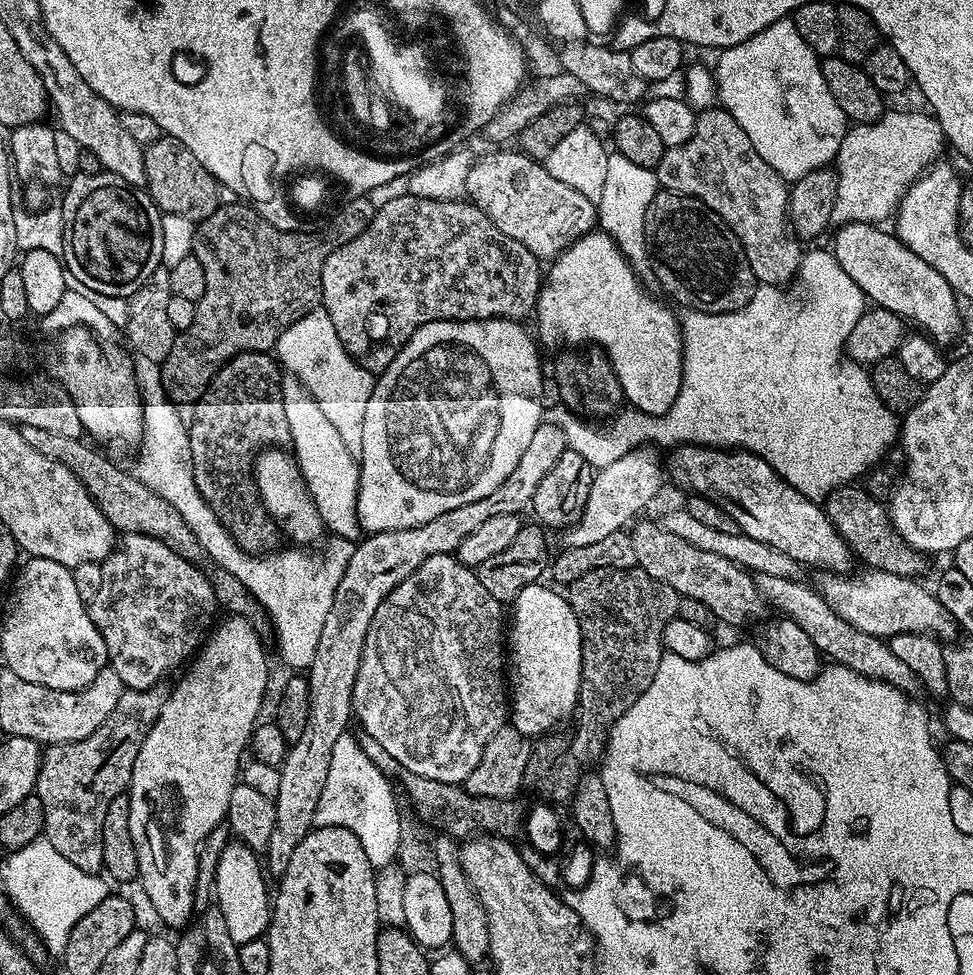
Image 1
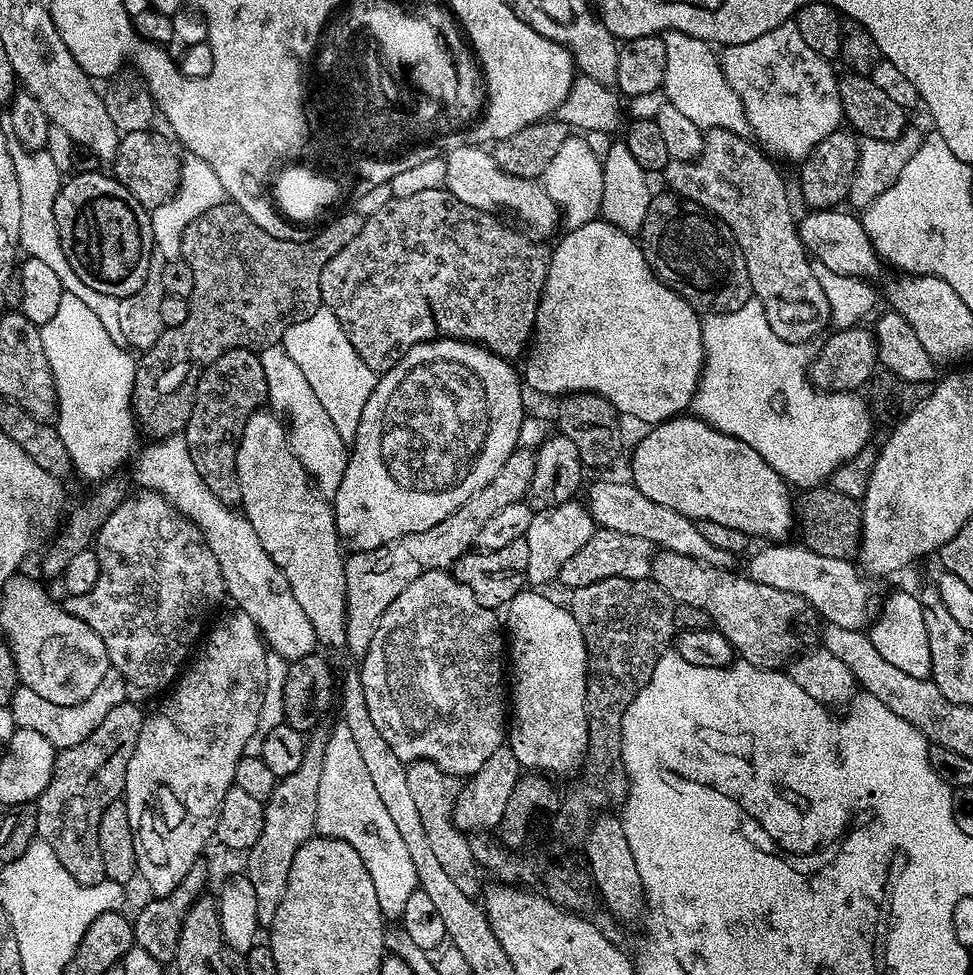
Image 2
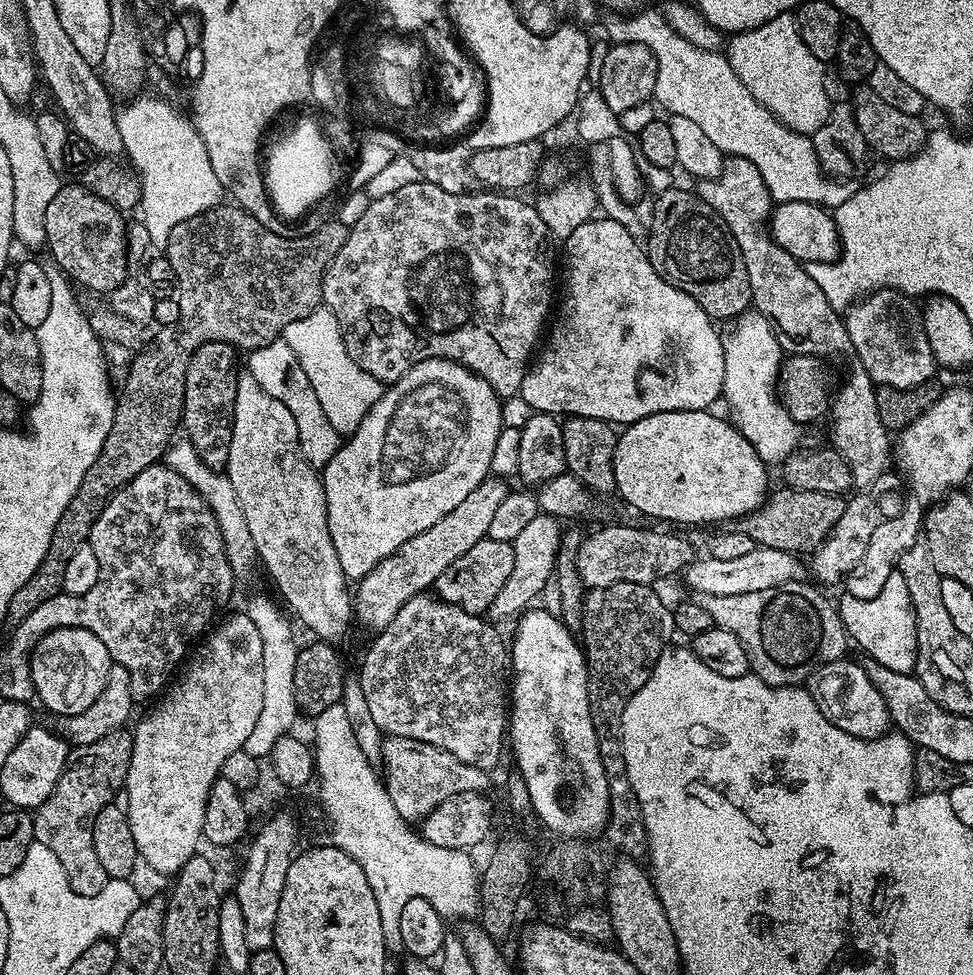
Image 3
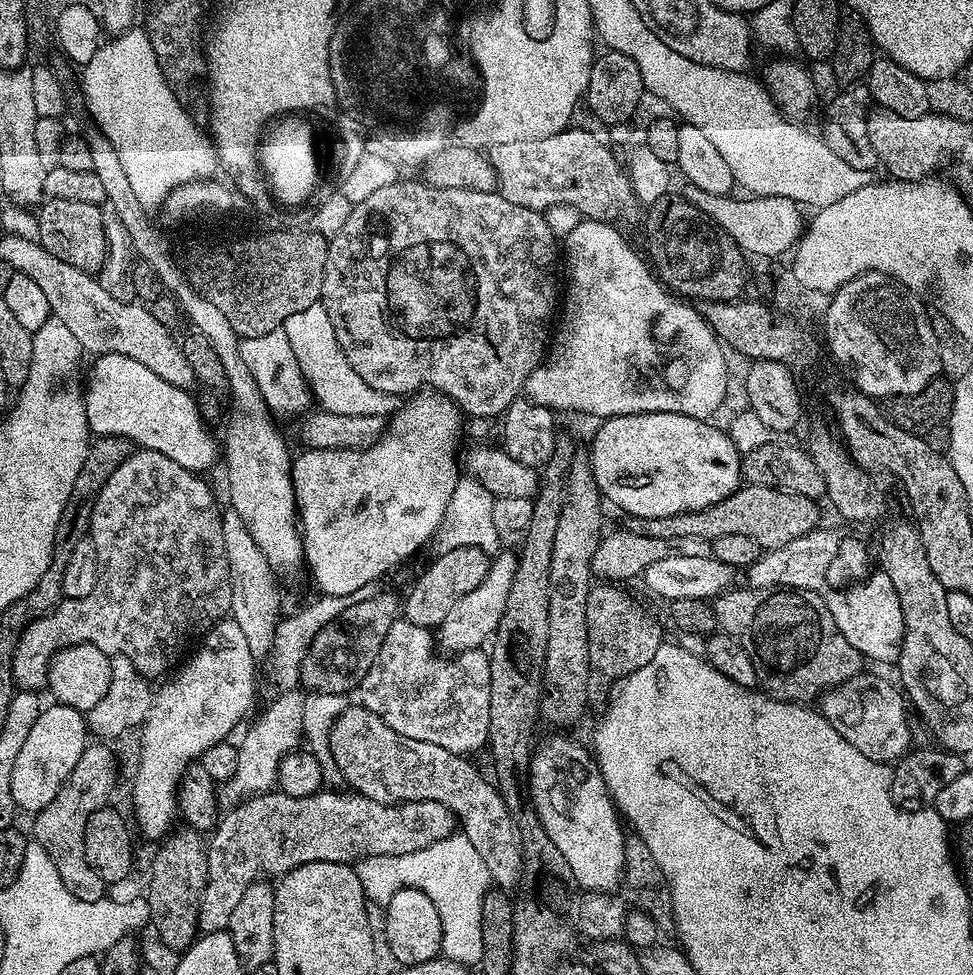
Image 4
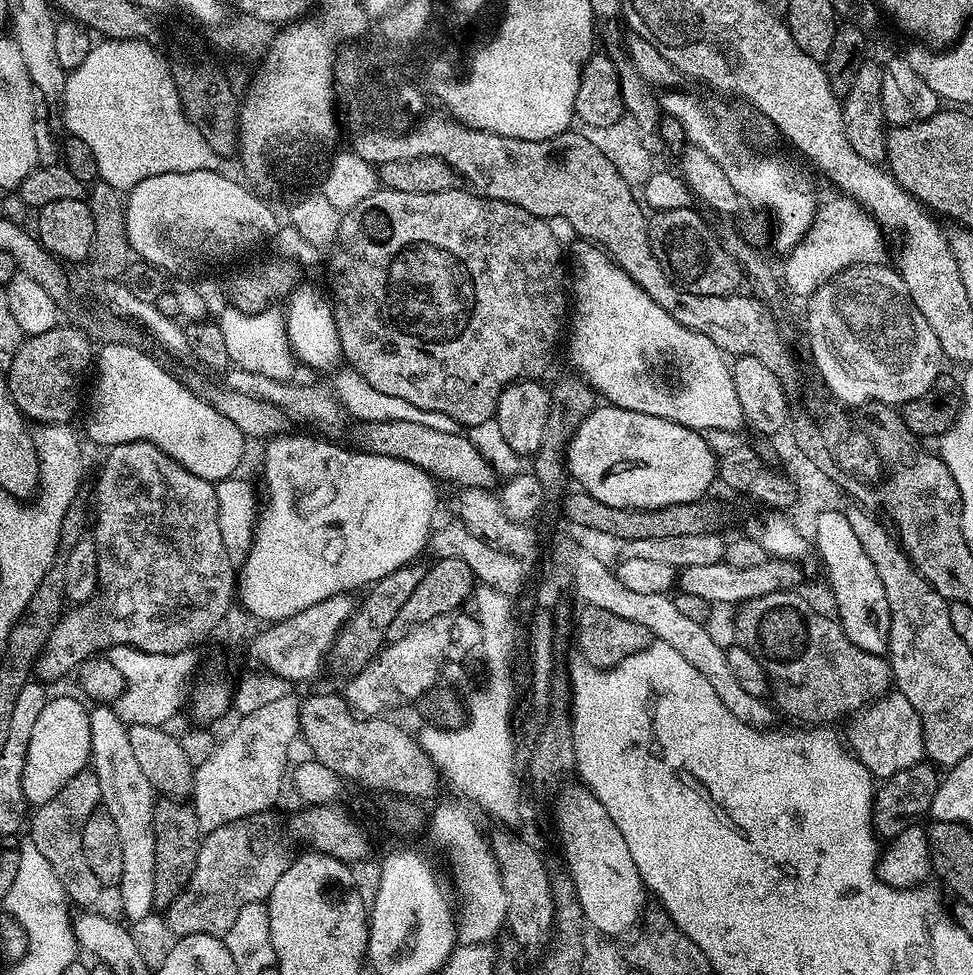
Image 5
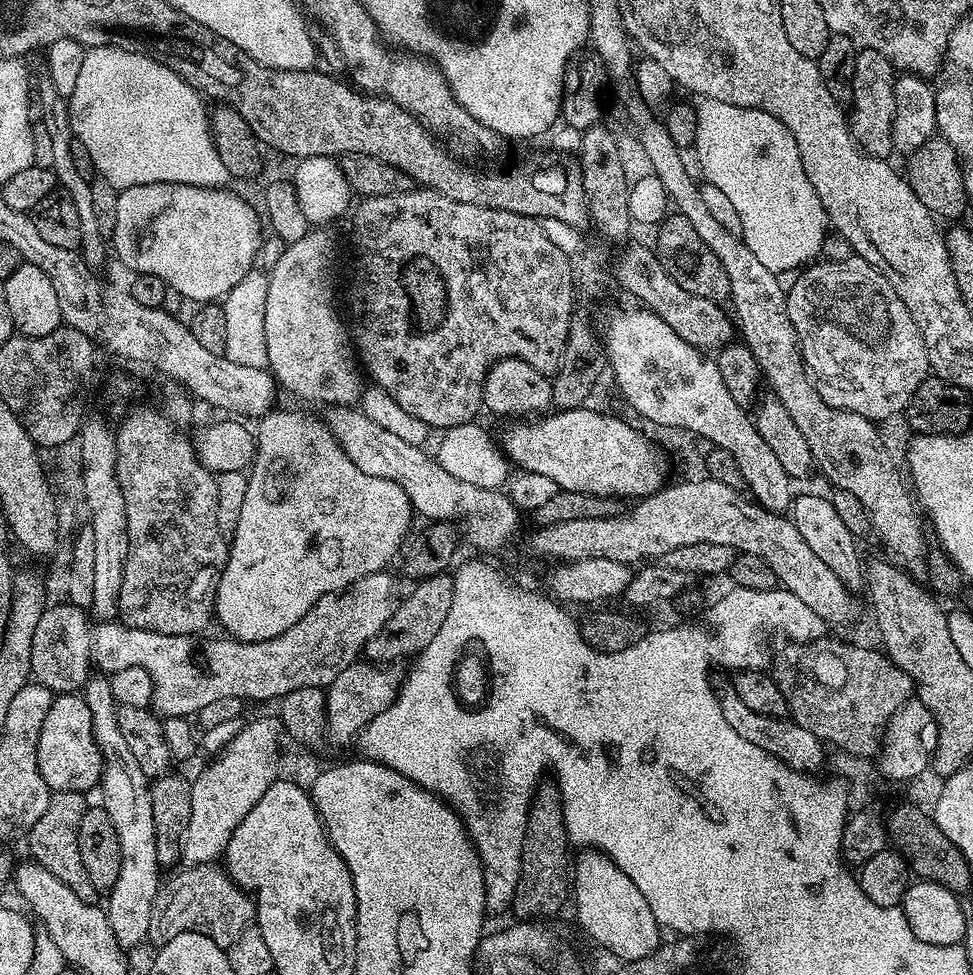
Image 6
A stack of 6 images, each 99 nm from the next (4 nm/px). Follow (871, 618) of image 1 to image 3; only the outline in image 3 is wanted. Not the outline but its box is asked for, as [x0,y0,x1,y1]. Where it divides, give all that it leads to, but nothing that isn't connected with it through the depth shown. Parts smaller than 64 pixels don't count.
[682,546,806,594]

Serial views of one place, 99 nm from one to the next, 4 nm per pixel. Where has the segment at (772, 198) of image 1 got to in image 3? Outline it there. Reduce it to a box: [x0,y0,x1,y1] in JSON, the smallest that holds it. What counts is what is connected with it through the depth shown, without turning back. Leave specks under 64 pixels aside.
[694,156,852,362]

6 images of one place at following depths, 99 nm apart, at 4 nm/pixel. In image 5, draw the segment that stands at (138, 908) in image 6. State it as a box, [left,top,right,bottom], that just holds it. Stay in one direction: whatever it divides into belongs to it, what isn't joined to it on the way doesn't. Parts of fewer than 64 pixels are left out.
[90,705,154,922]

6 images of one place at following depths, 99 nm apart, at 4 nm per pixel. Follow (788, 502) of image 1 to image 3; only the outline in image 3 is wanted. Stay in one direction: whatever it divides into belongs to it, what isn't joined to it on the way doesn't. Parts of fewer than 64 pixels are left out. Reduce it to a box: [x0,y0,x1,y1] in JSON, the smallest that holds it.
[612,410,770,526]

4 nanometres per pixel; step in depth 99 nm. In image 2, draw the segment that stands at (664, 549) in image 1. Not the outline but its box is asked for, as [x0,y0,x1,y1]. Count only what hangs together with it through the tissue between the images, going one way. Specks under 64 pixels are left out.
[650,550,822,670]

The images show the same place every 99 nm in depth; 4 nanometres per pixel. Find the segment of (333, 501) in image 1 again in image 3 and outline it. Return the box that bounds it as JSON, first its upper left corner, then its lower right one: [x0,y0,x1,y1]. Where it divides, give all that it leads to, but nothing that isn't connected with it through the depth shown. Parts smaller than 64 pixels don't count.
[246,338,342,470]

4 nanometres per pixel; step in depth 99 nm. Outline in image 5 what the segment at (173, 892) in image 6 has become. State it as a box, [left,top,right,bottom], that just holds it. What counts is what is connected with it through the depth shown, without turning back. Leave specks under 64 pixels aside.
[166,814,290,938]

